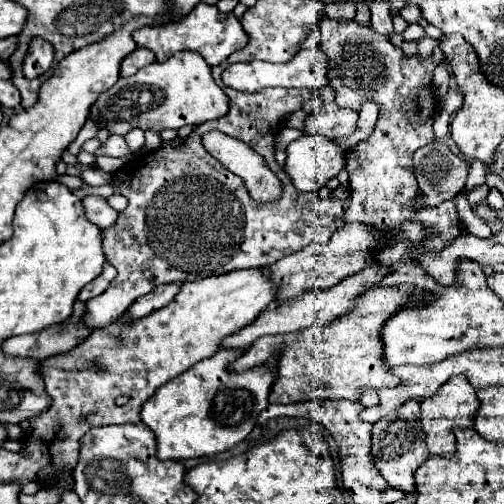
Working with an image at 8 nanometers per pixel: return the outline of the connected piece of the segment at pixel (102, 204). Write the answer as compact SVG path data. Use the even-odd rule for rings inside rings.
M85 197L83 207L85 207L85 217L99 229L111 227L117 219L117 211L109 207L109 203L103 197Z

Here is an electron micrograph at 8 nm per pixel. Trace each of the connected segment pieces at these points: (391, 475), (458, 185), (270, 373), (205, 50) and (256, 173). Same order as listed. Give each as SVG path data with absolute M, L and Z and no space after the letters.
M405 403L397 411L391 411L373 427L373 459L375 467L381 471L385 481L391 487L397 487L405 493L415 491L415 471L427 461L431 455L425 445L425 433L421 429L421 409L417 403Z
M435 141L429 147L421 147L415 153L415 177L419 181L419 191L421 197L417 197L415 207L435 207L443 201L453 199L467 183L467 171L469 171L469 163L465 159L461 159L459 155L455 155L445 143Z
M241 349L217 351L177 379L165 383L165 387L159 387L159 391L141 405L141 421L147 423L157 437L159 459L193 459L223 453L253 431L259 413L269 405L267 397L275 383L277 365L271 359L255 369L241 373L229 371L229 365L241 357L241 353Z
M199 3L193 13L175 23L165 23L161 27L143 27L133 33L133 39L139 47L147 47L157 55L157 61L167 61L173 53L179 51L197 51L203 59L215 67L223 63L233 51L243 49L249 43L249 35L243 31L241 21L233 13L221 13L215 5Z
M219 131L205 133L203 145L225 169L239 175L245 181L247 191L253 195L253 199L277 199L277 195L281 193L279 179L265 165L265 159L259 153L255 153L249 145Z

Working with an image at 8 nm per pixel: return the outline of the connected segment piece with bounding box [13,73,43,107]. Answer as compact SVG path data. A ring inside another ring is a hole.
M15 73L15 75L13 75L13 83L15 83L15 87L21 91L21 97L23 97L21 105L23 105L23 107L31 107L31 105L37 101L37 91L39 91L39 85L41 85L43 81L41 81L41 79L29 81L23 73Z

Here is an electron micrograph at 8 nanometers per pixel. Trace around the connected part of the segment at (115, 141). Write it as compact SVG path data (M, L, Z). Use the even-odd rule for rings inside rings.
M109 135L109 139L95 151L95 155L109 155L109 157L125 157L131 159L133 153L127 149L125 139L121 135Z

